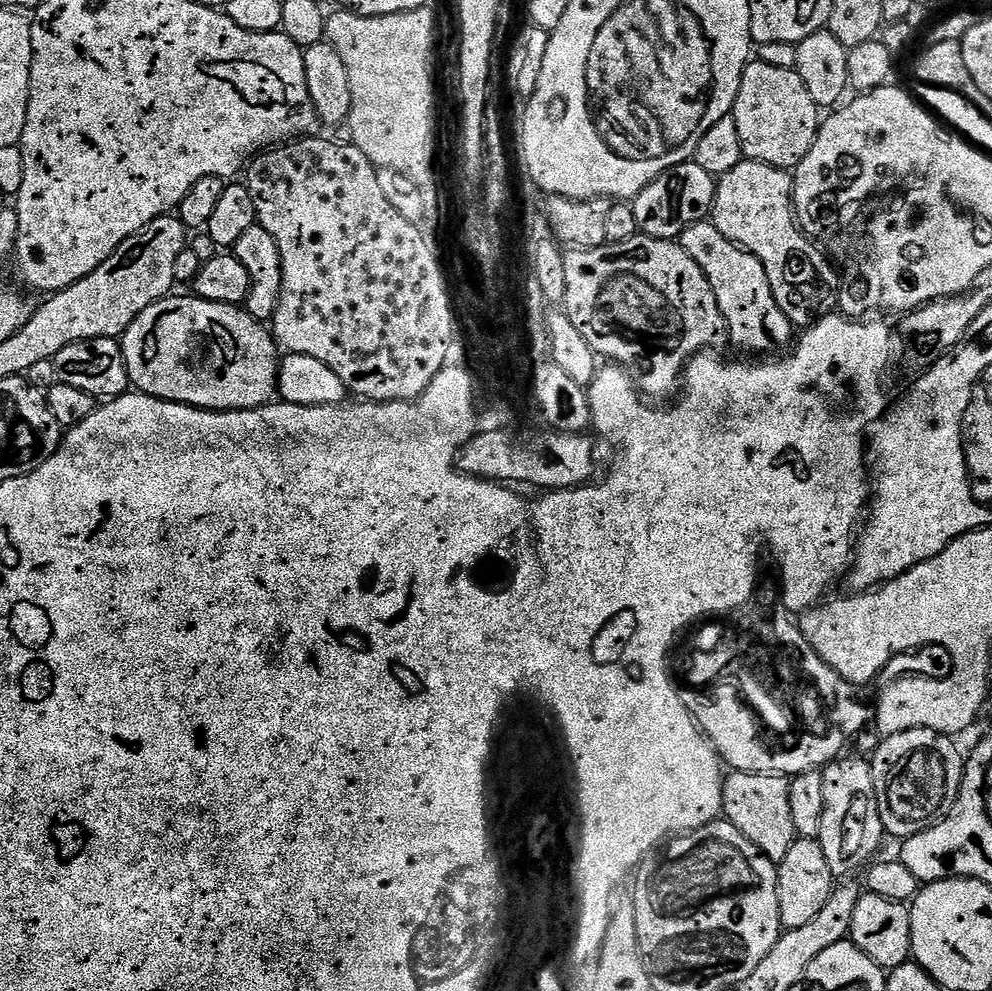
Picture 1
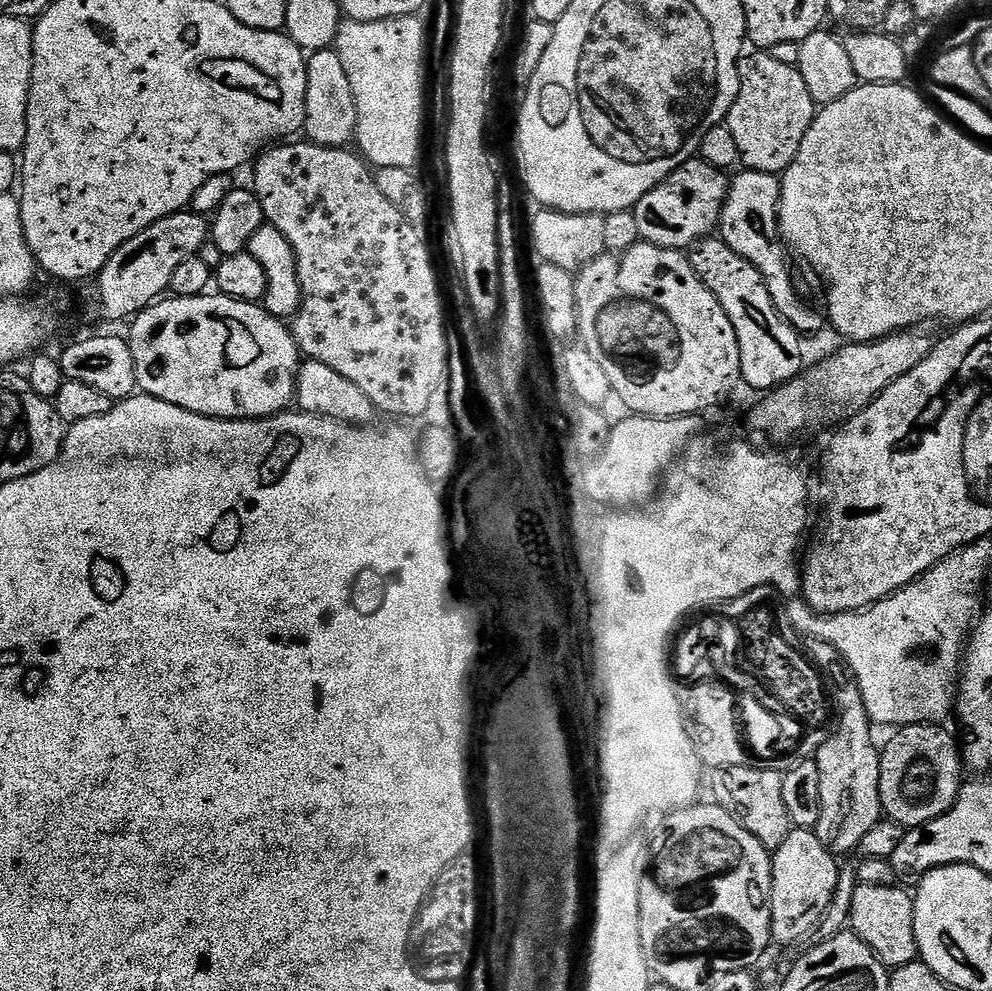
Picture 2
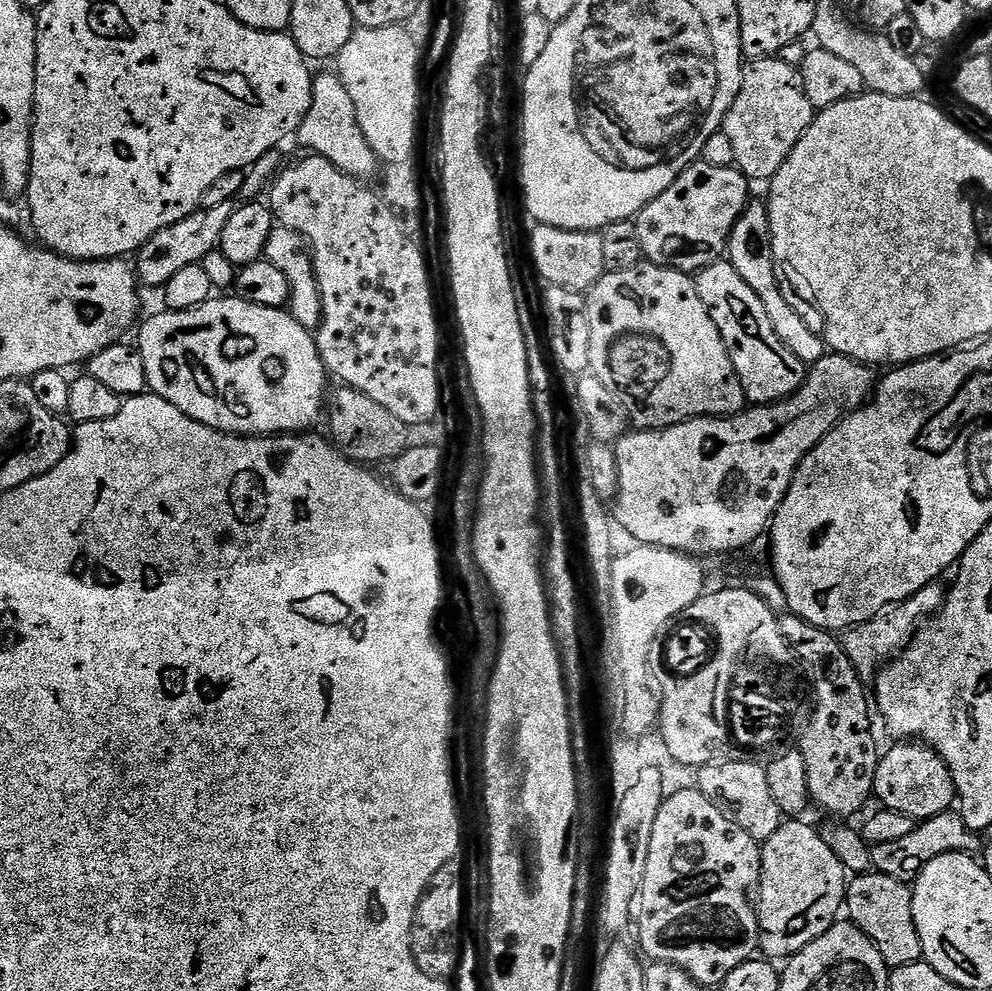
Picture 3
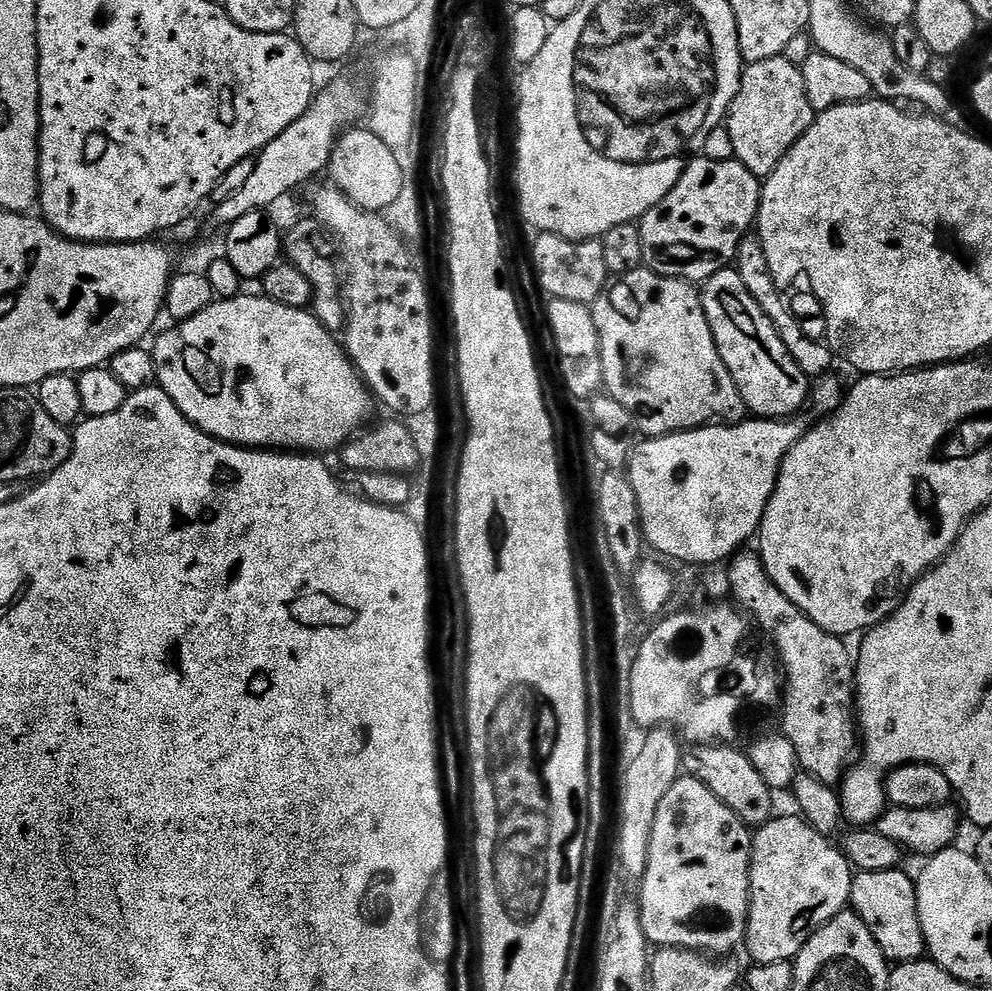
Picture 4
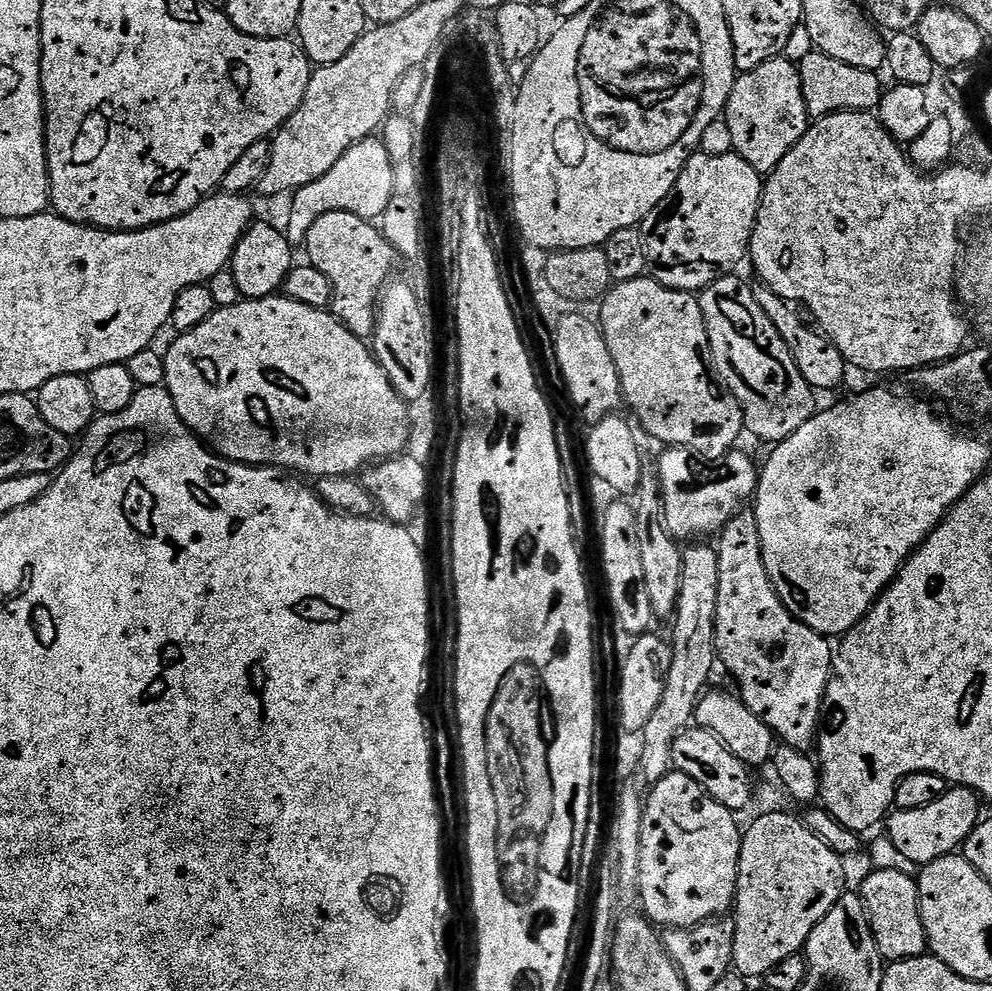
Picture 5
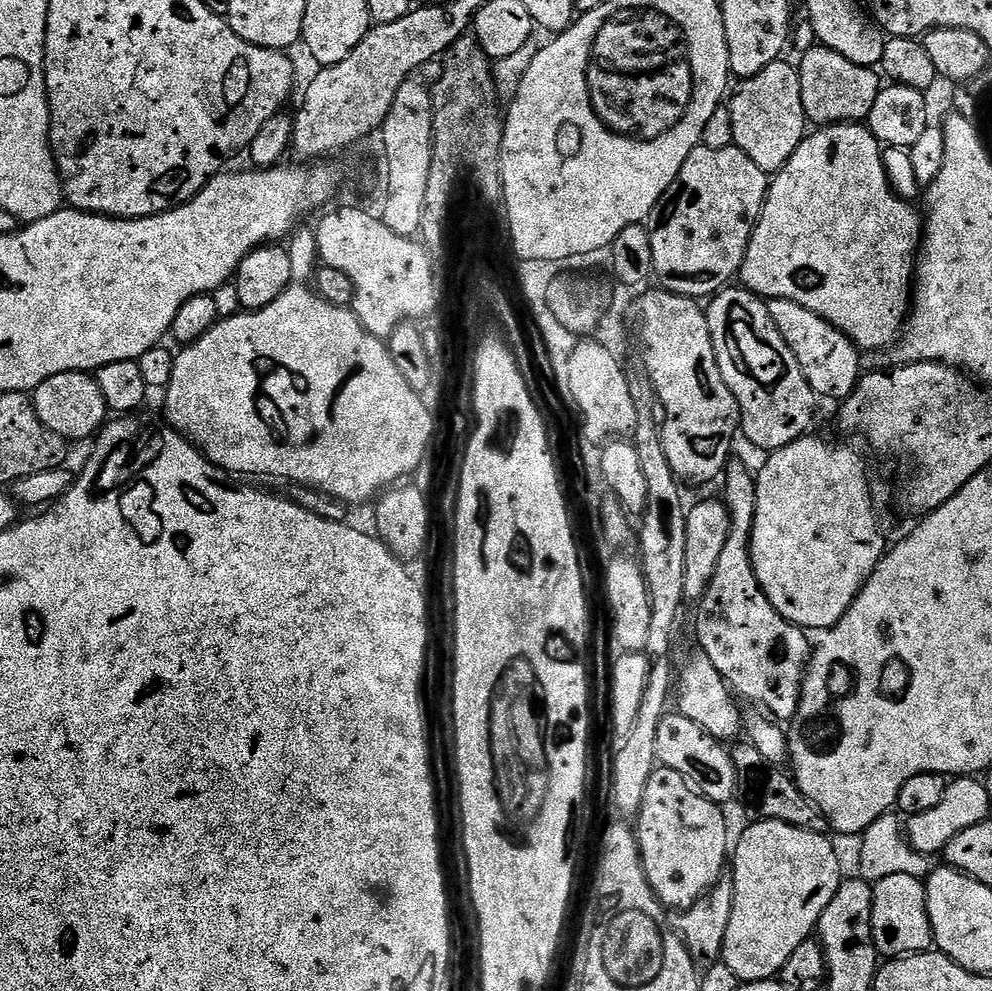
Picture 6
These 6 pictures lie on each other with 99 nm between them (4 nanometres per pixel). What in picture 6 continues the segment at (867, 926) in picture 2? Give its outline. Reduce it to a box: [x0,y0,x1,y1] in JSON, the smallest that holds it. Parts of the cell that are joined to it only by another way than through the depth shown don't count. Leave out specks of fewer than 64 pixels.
[872,874,933,958]

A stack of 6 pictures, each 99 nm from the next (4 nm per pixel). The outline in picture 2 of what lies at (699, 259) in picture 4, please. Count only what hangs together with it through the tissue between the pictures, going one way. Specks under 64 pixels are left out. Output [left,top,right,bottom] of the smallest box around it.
[634,158,729,250]

